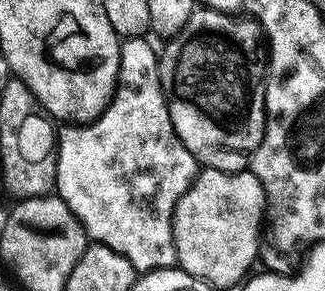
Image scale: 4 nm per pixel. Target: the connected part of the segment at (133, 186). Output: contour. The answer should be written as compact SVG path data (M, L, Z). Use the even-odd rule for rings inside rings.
M146 39L123 40L119 50L119 83L115 97L89 124L67 126L58 133L55 158L55 188L69 210L83 223L92 241L109 246L134 266L136 273L176 267L171 215L181 194L197 175L196 153L180 142L167 109L159 77L159 56Z

